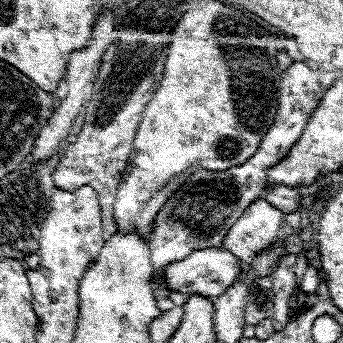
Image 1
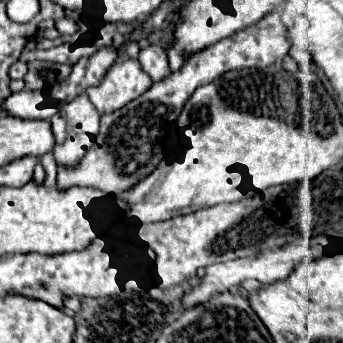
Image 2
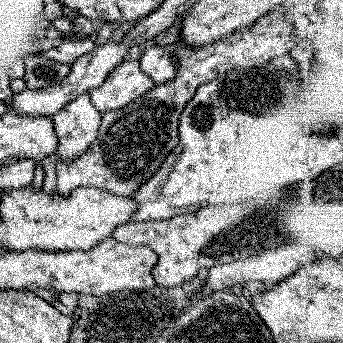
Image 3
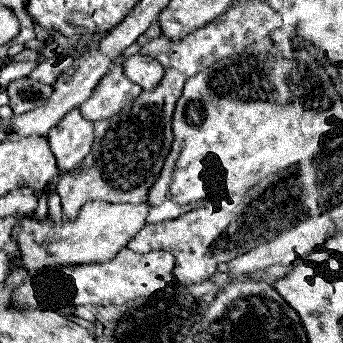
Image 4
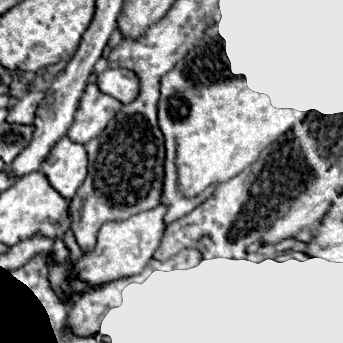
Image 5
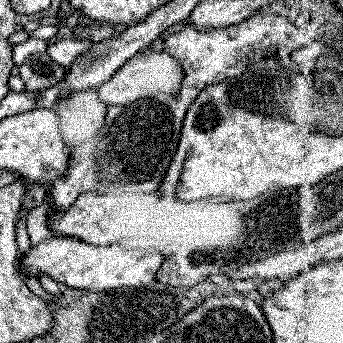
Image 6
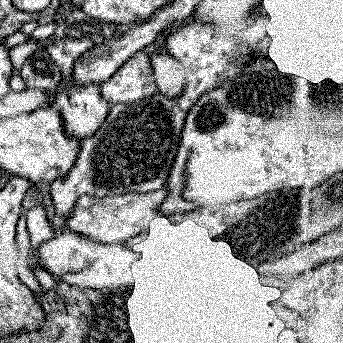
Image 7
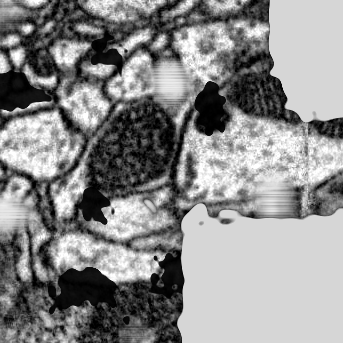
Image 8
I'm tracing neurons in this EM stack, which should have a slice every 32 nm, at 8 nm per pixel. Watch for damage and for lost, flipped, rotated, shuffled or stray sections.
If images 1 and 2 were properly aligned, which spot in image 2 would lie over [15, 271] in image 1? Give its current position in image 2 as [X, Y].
[64, 322]

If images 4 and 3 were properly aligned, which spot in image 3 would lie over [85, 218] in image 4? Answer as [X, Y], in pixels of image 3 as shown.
[78, 203]

